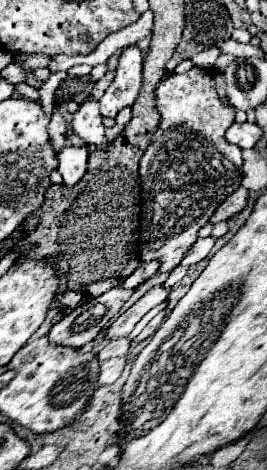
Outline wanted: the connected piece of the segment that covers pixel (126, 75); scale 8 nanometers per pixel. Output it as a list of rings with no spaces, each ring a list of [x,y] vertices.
[[[136,45],[122,49],[114,79],[100,99],[102,117],[116,117],[124,107],[132,107],[142,85],[142,51]]]

